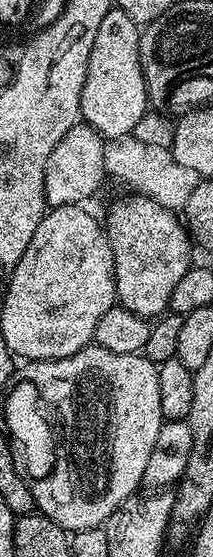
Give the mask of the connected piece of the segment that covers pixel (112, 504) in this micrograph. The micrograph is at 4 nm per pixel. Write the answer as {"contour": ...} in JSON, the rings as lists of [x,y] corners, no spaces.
{"contour":[[[97,344],[85,346],[72,356],[64,356],[60,360],[42,362],[40,370],[24,372],[30,383],[29,389],[36,394],[44,394],[48,400],[56,400],[56,406],[62,408],[62,416],[72,416],[72,428],[54,428],[62,432],[62,438],[82,438],[82,446],[78,450],[76,466],[78,466],[78,486],[58,486],[58,482],[34,498],[34,505],[46,517],[51,518],[57,526],[67,532],[79,530],[96,530],[105,527],[106,522],[128,499],[139,493],[138,486],[143,485],[144,468],[148,468],[148,459],[152,456],[152,447],[156,445],[156,436],[160,436],[160,428],[164,421],[160,412],[160,380],[158,367],[146,359],[145,353],[117,354],[108,352],[108,348],[100,348]]]}

